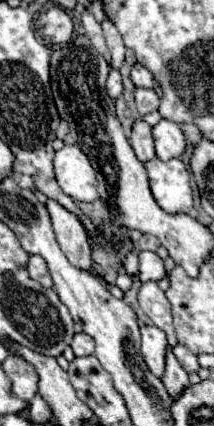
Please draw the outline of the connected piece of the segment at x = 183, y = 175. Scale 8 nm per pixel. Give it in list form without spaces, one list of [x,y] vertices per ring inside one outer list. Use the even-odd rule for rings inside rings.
[[[159,158],[145,164],[149,174],[149,188],[155,202],[171,214],[185,214],[193,208],[189,186],[189,170],[179,158],[161,162]]]

